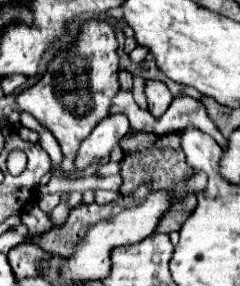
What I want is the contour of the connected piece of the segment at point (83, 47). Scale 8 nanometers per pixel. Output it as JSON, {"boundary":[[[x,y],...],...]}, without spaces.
{"boundary":[[[90,20],[82,26],[76,44],[70,50],[60,52],[50,64],[38,84],[18,94],[18,106],[30,112],[46,130],[58,140],[64,162],[62,172],[72,172],[72,154],[76,154],[80,142],[94,130],[94,126],[110,116],[112,98],[118,94],[118,42],[108,22]]]}

